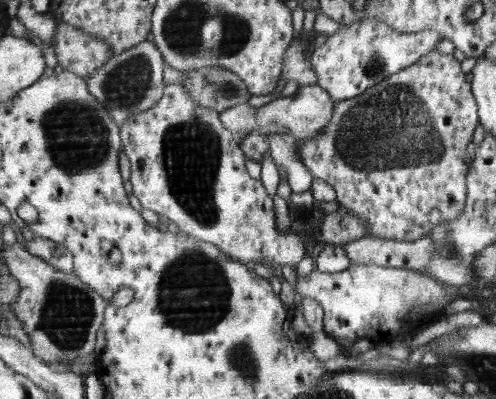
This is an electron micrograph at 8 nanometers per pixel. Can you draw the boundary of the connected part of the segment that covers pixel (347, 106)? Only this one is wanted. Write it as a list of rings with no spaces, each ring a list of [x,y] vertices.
[[[433,50],[421,57],[415,64],[387,76],[383,81],[378,82],[374,88],[367,90],[359,97],[351,100],[337,101],[334,106],[333,118],[329,124],[316,136],[308,141],[299,141],[298,155],[301,163],[309,168],[311,175],[315,179],[325,180],[331,184],[337,192],[338,202],[349,209],[369,227],[369,237],[384,239],[389,241],[412,242],[427,237],[427,234],[437,227],[442,220],[453,220],[461,211],[464,210],[467,201],[467,173],[465,168],[465,148],[471,142],[473,128],[477,126],[477,116],[475,116],[475,102],[473,102],[471,82],[465,80],[463,72],[459,70],[459,62],[453,55],[445,54]]]

